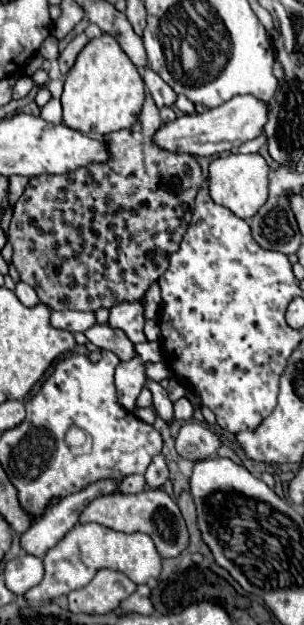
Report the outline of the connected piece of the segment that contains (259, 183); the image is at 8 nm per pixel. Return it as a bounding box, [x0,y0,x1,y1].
[209,152,269,220]

